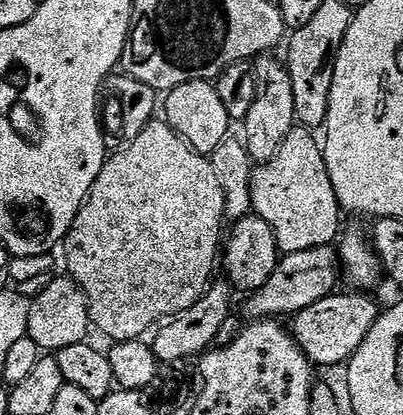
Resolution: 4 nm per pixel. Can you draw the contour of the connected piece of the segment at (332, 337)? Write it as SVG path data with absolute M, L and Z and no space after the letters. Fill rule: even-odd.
M335 291L329 297L319 299L319 303L311 303L311 307L303 307L303 311L293 314L291 332L298 347L307 355L314 366L344 366L359 351L363 339L367 339L367 331L375 327L379 316L379 308L365 291Z

